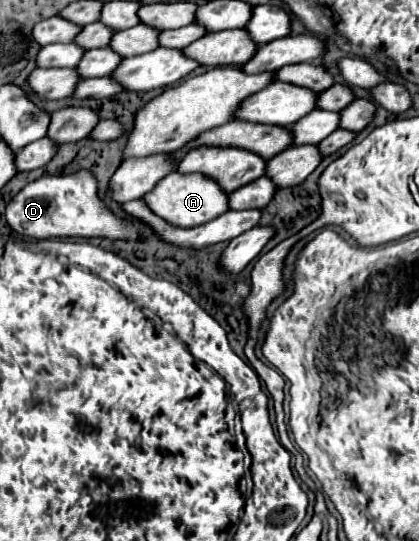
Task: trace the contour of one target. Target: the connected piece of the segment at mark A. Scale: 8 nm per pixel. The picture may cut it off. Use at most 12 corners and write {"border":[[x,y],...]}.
{"border":[[172,172],[144,196],[170,224],[224,212],[228,192],[204,174]]}

